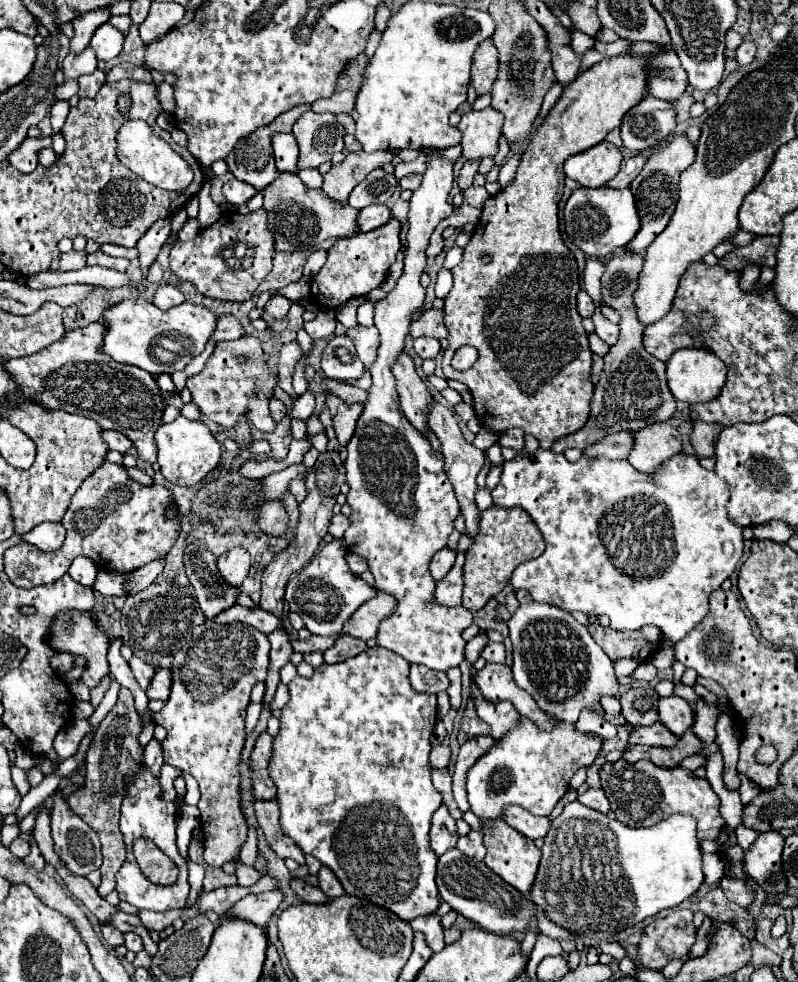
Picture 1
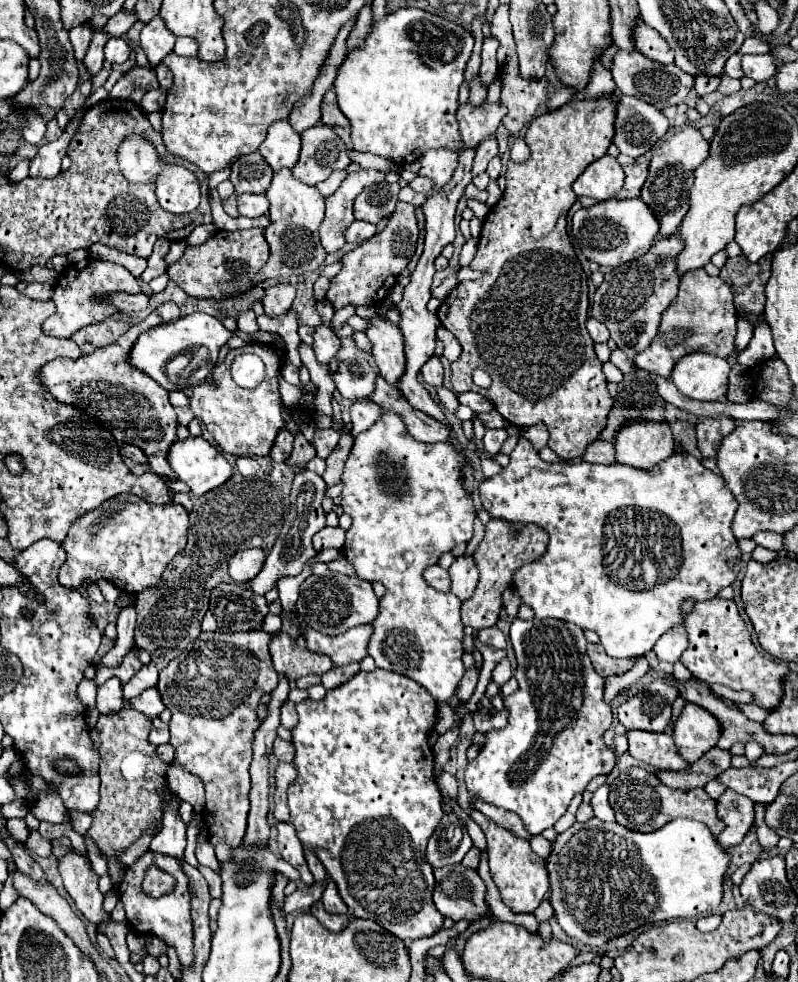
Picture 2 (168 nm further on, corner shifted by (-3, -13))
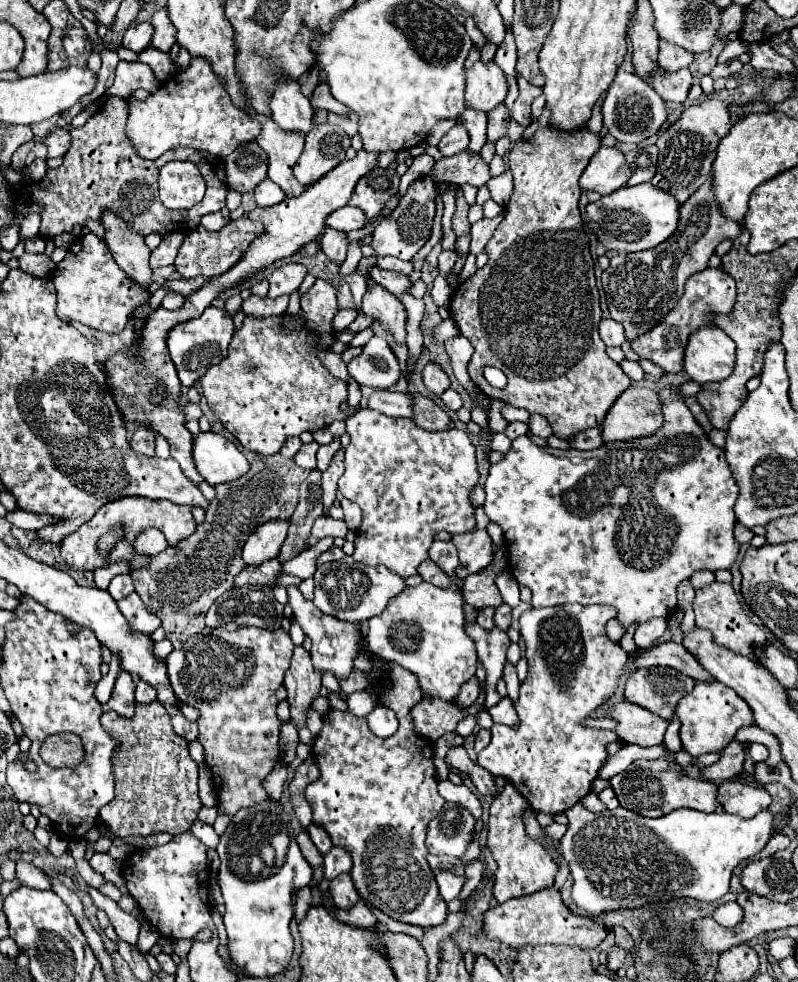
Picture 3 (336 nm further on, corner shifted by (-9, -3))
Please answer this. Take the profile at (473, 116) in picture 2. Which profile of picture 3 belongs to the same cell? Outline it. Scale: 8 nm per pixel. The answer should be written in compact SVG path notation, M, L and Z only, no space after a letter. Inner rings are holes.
M472 46L466 58L466 106L490 112L506 98L506 76L494 62L482 62L480 50Z

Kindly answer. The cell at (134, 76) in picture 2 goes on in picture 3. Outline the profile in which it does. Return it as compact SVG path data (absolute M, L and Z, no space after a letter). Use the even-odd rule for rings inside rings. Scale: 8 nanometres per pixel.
M148 46L144 52L140 52L140 54L138 54L138 60L144 62L144 64L148 64L148 66L152 68L154 76L156 76L160 82L168 80L168 78L174 74L174 70L176 70L176 68L174 68L174 62L172 62L172 58L170 58L170 54L168 54L168 52L162 52L162 50L154 48L154 46Z

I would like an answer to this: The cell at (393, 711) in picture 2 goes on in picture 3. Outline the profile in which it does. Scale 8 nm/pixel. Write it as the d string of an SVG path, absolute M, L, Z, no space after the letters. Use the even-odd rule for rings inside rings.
M388 664L388 682L378 692L378 702L392 708L400 720L400 726L392 736L378 738L368 730L366 718L358 718L350 712L330 710L328 720L324 720L324 728L320 730L312 746L314 760L318 762L322 776L306 788L306 798L312 804L314 822L330 834L334 844L340 844L342 848L348 848L348 852L352 852L354 868L350 876L360 896L394 920L430 928L446 920L448 906L444 900L440 900L440 894L436 892L436 880L432 880L432 870L424 860L424 854L428 854L424 838L428 820L436 816L446 800L436 790L438 780L434 776L432 742L416 736L412 728L410 710L420 700L422 692L416 684L416 678L410 672L404 672L404 668L400 668L398 664Z

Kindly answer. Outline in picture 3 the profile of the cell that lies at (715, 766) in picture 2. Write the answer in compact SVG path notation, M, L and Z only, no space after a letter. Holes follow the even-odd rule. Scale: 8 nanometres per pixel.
M736 740L732 744L728 744L728 748L720 752L722 758L716 764L702 770L704 778L708 778L708 780L736 780L744 772L746 746L748 744L742 744Z

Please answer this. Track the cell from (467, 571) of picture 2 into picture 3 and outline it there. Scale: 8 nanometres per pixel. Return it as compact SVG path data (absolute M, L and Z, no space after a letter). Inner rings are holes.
M474 528L472 532L452 534L452 542L458 548L458 556L460 556L460 564L456 568L460 580L480 572L494 560L494 544L488 530Z

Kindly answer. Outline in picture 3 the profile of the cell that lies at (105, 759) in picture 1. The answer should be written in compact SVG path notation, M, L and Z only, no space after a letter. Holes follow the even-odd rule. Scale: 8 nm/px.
M160 702L138 704L134 720L124 720L116 712L104 712L102 724L120 740L114 776L116 796L102 806L100 818L120 836L146 837L156 832L180 834L190 830L202 808L198 798L198 764L188 754L188 740L172 730L170 716Z

